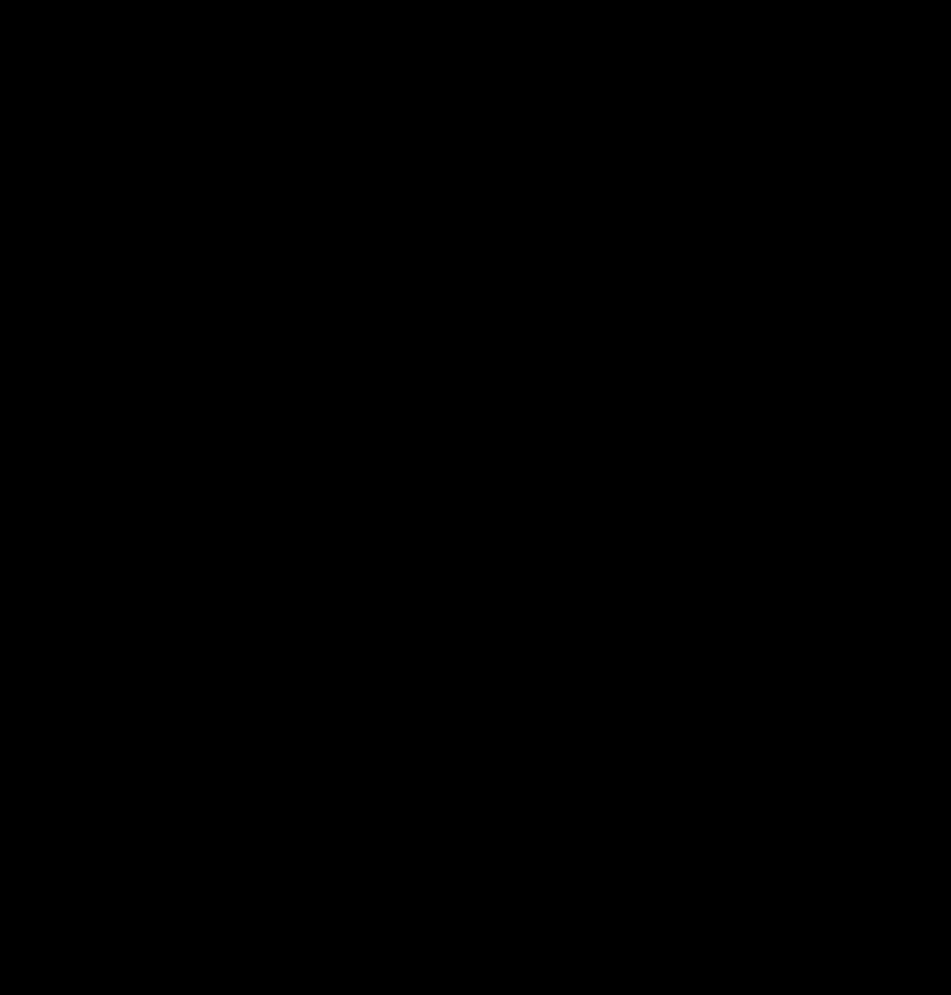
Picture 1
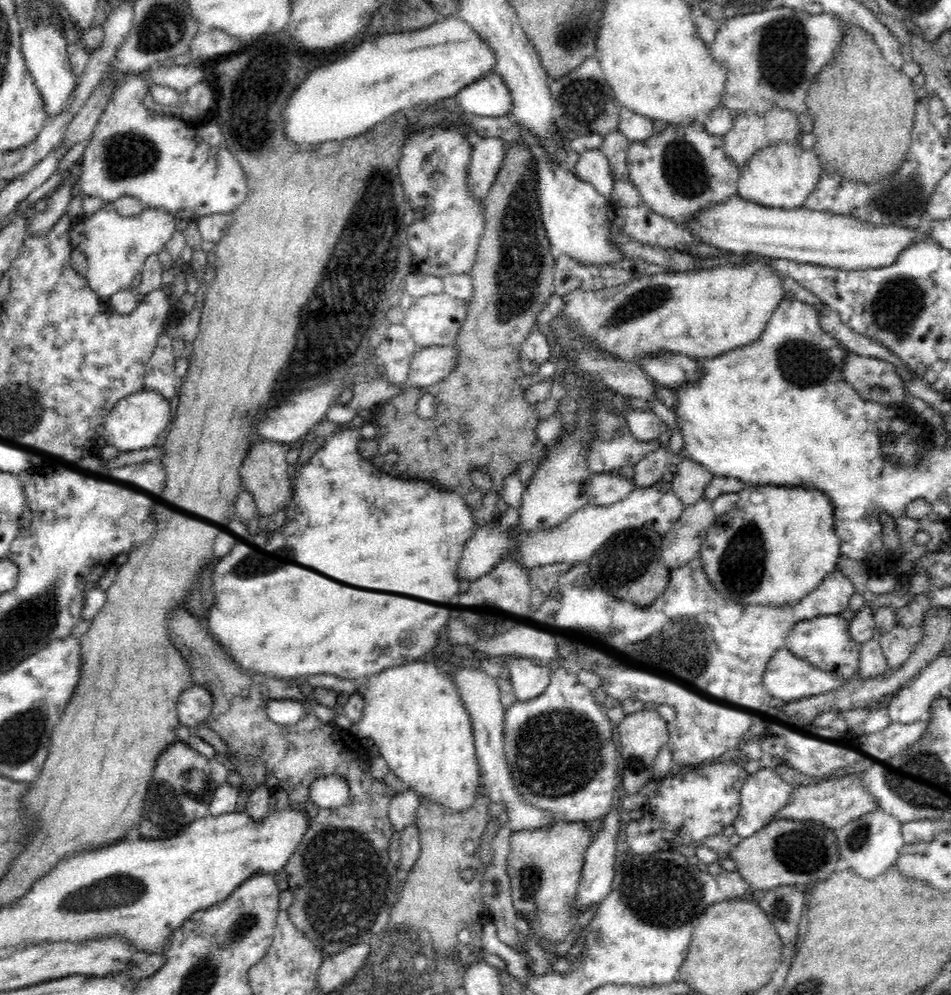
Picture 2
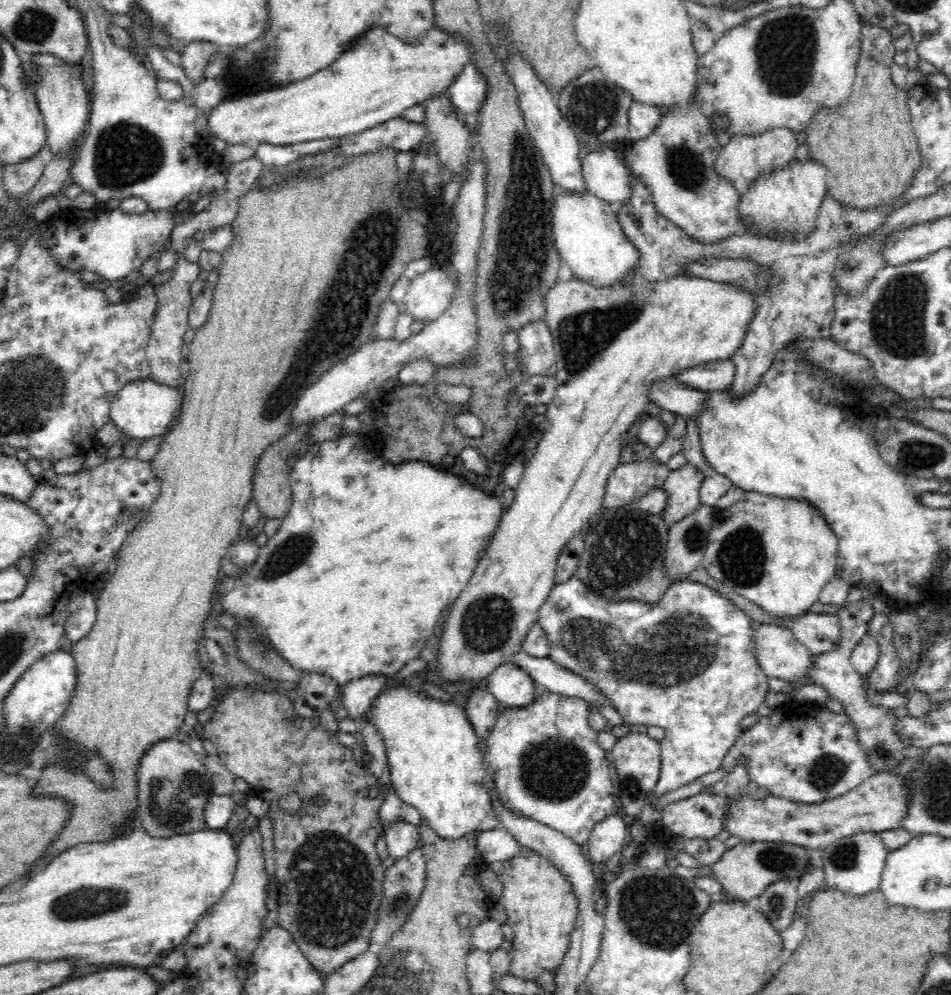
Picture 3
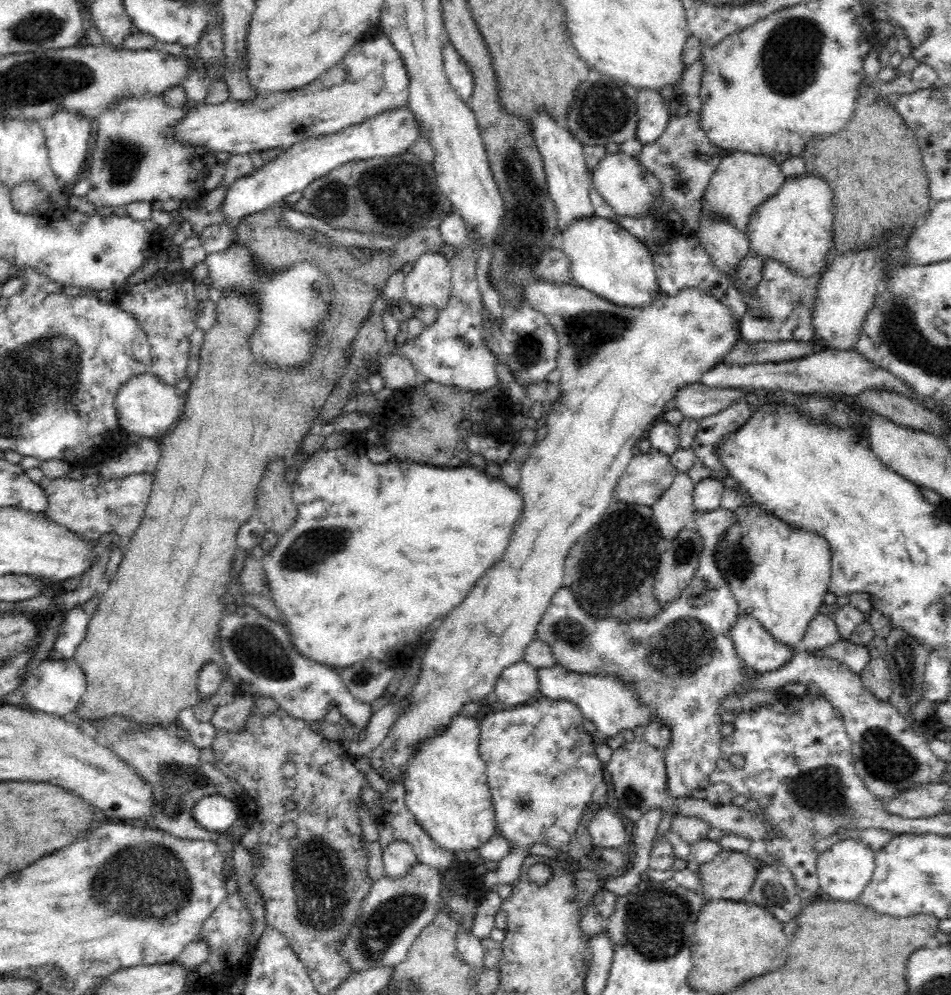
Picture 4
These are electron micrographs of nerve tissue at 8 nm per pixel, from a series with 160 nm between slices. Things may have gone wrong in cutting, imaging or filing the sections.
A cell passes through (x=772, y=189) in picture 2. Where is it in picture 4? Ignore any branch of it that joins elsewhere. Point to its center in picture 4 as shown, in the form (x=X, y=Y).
(x=797, y=227)

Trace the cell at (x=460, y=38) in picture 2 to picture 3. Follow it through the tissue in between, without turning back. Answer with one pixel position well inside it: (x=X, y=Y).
(x=378, y=79)

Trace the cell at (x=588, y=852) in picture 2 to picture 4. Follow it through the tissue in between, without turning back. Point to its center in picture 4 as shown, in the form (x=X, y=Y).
(x=607, y=831)

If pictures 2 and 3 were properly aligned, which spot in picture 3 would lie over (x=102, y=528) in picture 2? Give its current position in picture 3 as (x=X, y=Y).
(x=97, y=541)

